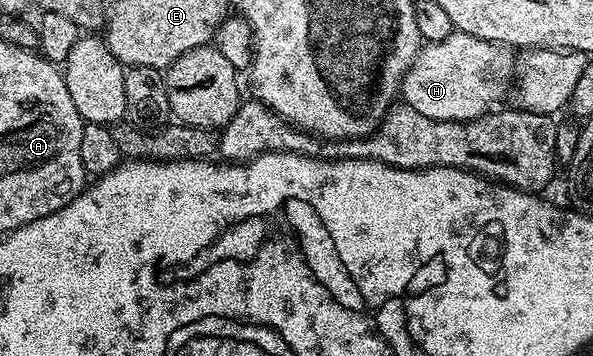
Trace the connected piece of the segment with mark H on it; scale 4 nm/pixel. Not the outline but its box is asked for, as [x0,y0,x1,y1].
[400,29,518,122]

